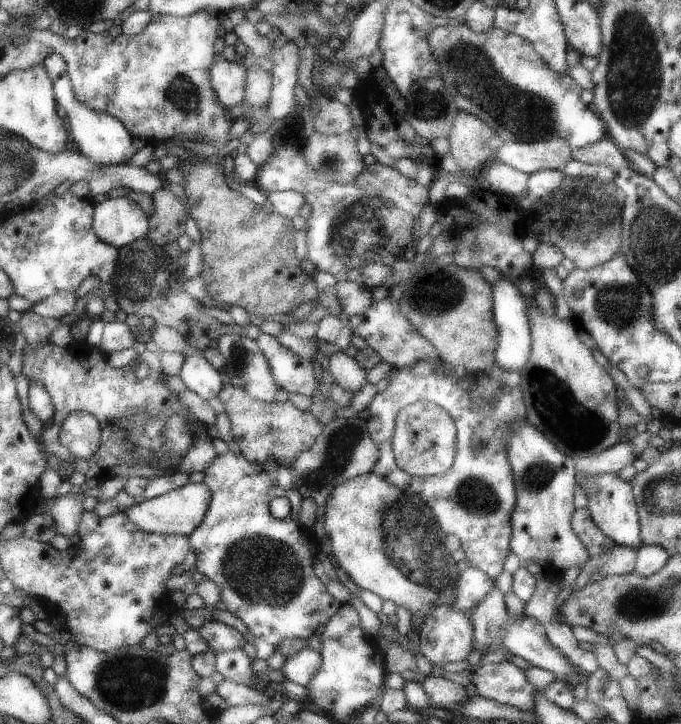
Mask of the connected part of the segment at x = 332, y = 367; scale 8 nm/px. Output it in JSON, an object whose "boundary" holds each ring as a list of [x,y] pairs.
{"boundary":[[[338,351],[329,357],[328,369],[334,377],[334,384],[351,393],[360,392],[367,383],[367,371],[360,368],[354,358]]]}

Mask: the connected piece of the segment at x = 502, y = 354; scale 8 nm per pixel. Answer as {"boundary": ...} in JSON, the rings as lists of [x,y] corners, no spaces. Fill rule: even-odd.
{"boundary":[[[500,278],[493,283],[494,320],[500,333],[500,342],[496,350],[496,364],[504,369],[522,370],[529,362],[532,352],[532,323],[528,315],[528,301],[522,296],[516,284],[510,279]]]}

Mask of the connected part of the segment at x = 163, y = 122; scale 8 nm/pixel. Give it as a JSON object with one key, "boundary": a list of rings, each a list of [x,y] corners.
{"boundary":[[[198,11],[194,14],[189,15],[185,19],[179,19],[174,15],[157,15],[153,14],[148,26],[137,34],[136,36],[128,36],[127,34],[121,33],[116,37],[111,37],[108,31],[103,33],[91,33],[87,29],[83,29],[75,38],[65,39],[58,36],[58,42],[54,42],[51,50],[59,54],[68,65],[68,74],[70,82],[73,86],[74,94],[77,99],[85,104],[88,108],[92,108],[95,111],[108,113],[110,116],[117,118],[122,121],[122,124],[129,130],[129,133],[134,139],[141,138],[146,142],[155,143],[158,141],[168,141],[172,139],[182,139],[186,136],[186,142],[180,142],[180,144],[185,145],[190,152],[198,154],[198,156],[210,156],[210,152],[218,152],[220,148],[226,148],[226,144],[230,144],[230,132],[234,132],[234,119],[230,114],[230,109],[222,104],[220,97],[217,95],[216,90],[212,90],[212,64],[214,61],[214,42],[218,38],[218,20],[208,14],[208,11]]]}

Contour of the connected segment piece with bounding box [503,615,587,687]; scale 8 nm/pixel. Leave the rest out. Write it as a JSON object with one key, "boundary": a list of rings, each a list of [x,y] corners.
{"boundary":[[[511,617],[503,646],[531,666],[552,672],[556,679],[567,681],[570,686],[587,680],[587,675],[576,672],[573,664],[547,639],[544,626],[534,617]]]}

